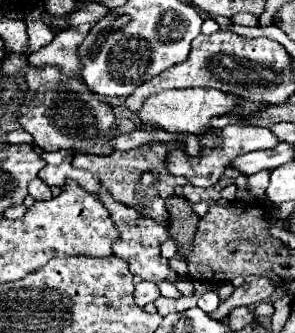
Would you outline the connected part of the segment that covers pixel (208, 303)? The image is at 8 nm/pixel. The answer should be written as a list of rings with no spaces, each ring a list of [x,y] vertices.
[[[210,290],[210,292],[206,292],[204,296],[200,296],[198,298],[198,308],[202,308],[204,312],[212,312],[212,310],[216,310],[216,306],[220,304],[220,298],[218,298],[218,294],[214,292],[214,290]]]

